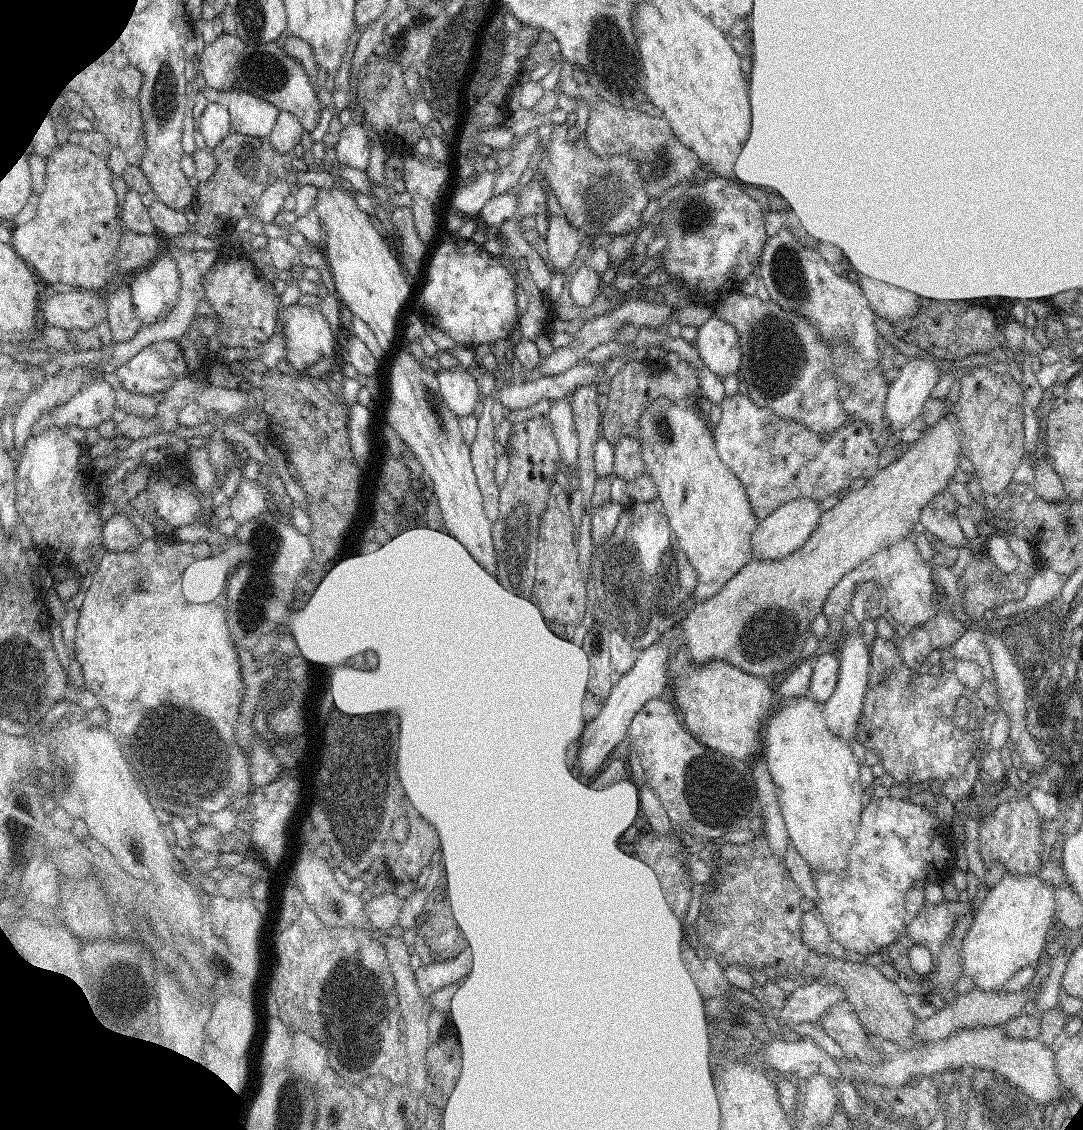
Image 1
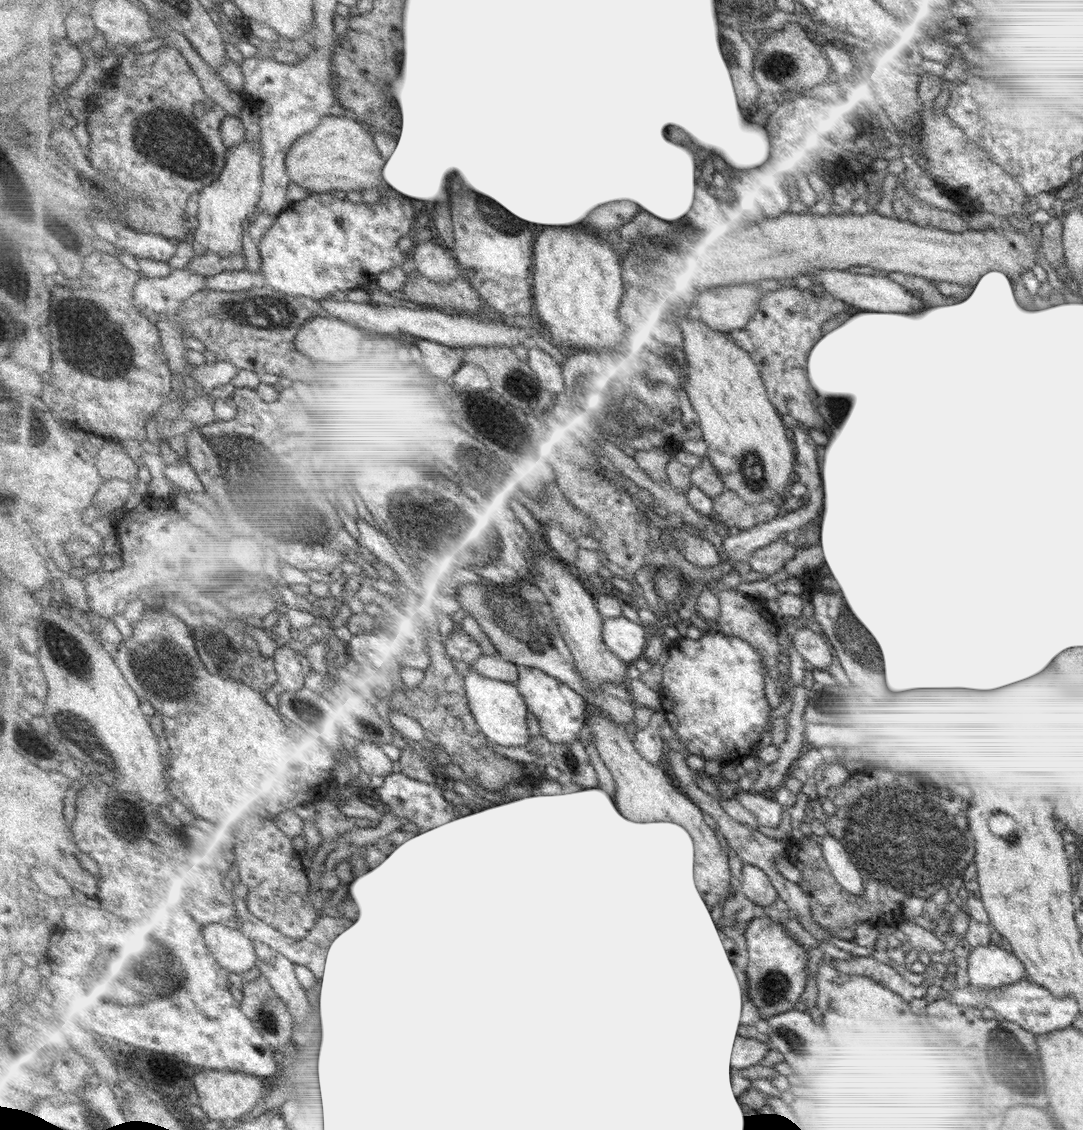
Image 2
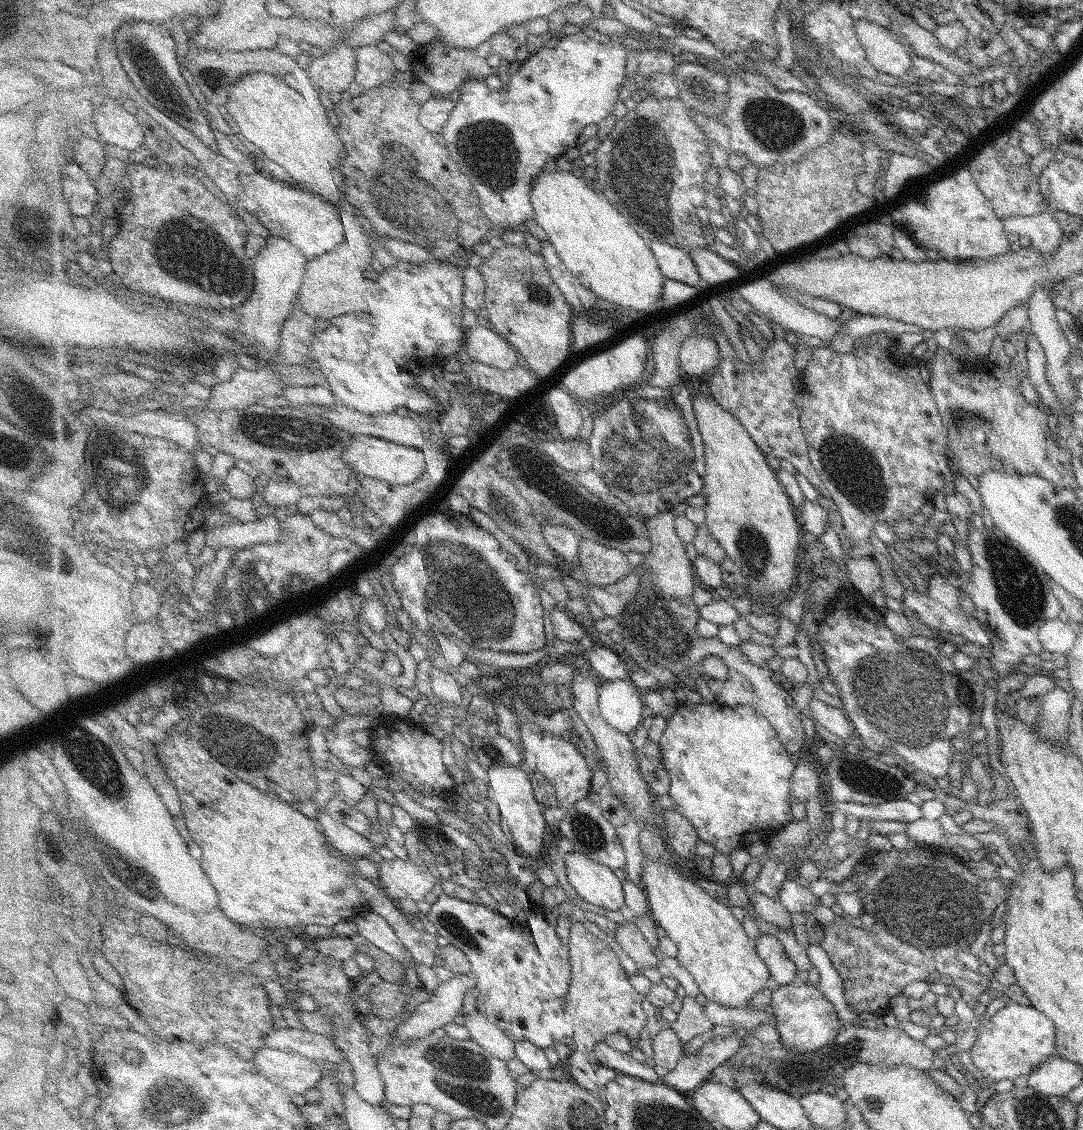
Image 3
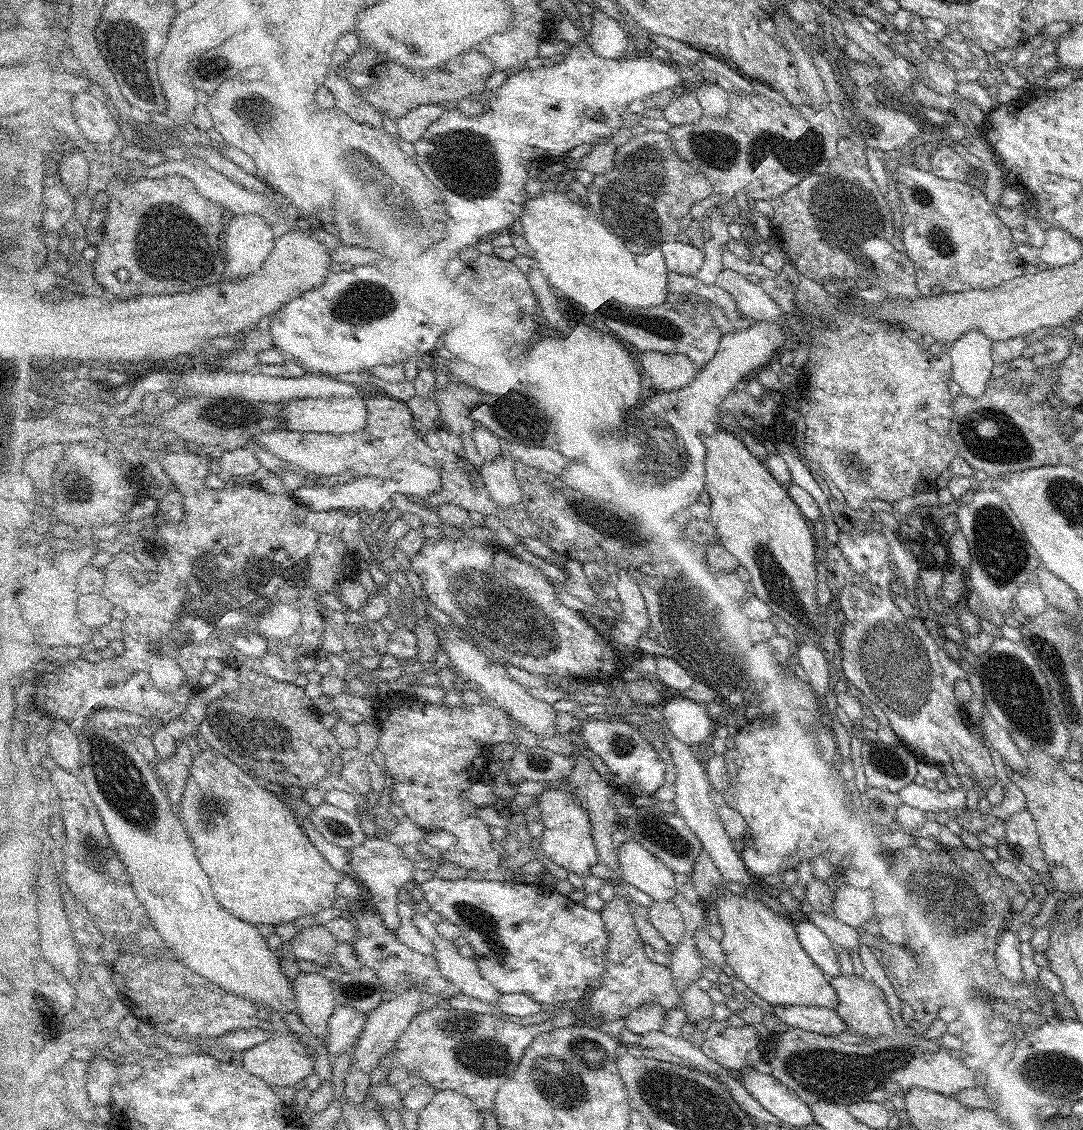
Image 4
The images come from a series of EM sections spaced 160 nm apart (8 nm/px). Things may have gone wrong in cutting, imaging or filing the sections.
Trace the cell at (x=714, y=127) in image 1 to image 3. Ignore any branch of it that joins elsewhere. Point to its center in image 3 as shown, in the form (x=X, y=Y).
(x=1070, y=833)

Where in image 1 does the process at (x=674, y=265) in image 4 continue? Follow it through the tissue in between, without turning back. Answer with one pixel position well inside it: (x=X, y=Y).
(x=824, y=677)

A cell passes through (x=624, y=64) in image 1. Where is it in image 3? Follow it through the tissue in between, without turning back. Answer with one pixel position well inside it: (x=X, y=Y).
(x=1047, y=942)

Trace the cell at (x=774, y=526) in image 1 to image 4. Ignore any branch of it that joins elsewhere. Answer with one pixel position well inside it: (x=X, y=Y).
(x=665, y=372)

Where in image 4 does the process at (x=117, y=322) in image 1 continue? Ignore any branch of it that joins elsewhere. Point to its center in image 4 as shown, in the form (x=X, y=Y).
(x=465, y=972)

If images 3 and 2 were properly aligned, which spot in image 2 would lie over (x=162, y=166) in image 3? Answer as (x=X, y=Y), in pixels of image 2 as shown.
(x=155, y=48)

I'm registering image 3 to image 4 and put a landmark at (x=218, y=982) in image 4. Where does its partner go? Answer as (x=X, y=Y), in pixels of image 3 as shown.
(x=229, y=986)

